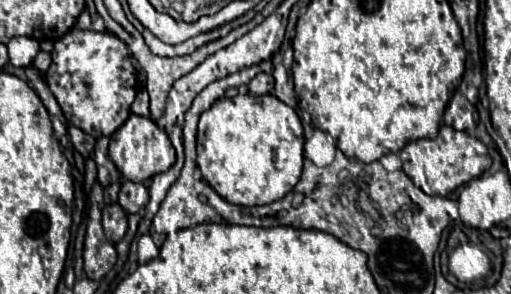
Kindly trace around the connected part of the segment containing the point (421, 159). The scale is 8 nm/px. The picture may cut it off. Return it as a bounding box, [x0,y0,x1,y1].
[400,126,490,196]

